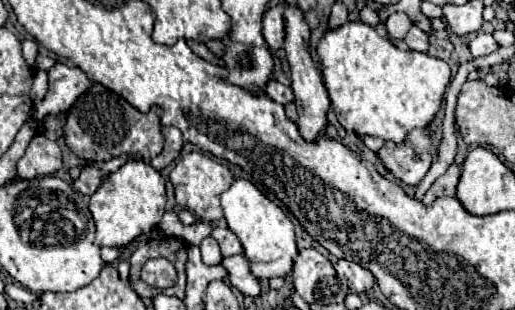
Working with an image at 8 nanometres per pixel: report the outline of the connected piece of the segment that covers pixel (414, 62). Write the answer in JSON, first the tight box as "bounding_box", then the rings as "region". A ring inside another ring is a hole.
{"bounding_box":[317,20,451,142],"region":[[[351,20],[341,28],[327,30],[317,44],[317,56],[339,124],[359,136],[369,134],[403,142],[413,126],[433,122],[451,80],[449,66],[443,60],[423,52],[403,52],[361,20]]]}

